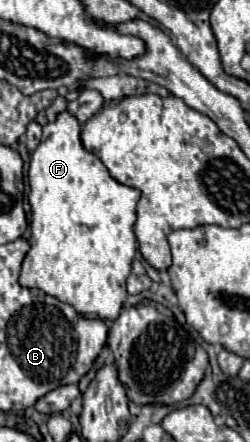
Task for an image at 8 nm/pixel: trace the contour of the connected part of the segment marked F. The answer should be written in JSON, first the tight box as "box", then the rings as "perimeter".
{"box":[20,112,140,320],"perimeter":[[[68,112],[58,114],[56,122],[42,128],[42,140],[30,156],[28,170],[28,202],[30,202],[30,250],[22,262],[20,286],[38,288],[48,296],[58,298],[74,306],[82,318],[90,320],[116,320],[126,292],[126,280],[132,270],[132,260],[136,254],[136,200],[140,192],[118,184],[106,170],[106,166],[80,142],[80,124],[68,116]]]}

